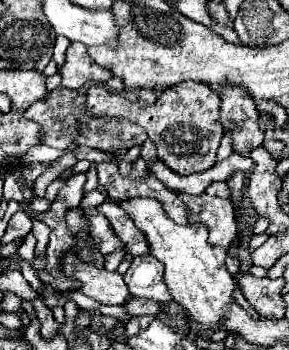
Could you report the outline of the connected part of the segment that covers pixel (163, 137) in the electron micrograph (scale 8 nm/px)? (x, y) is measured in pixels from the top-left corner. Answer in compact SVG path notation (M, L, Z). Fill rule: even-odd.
M202 83L176 85L174 89L164 89L154 103L138 105L128 101L118 93L110 93L104 85L94 85L88 89L86 109L90 115L106 117L126 117L146 129L148 139L156 145L158 159L164 161L178 175L192 175L210 169L216 163L216 151L220 145L220 125L218 125L218 95Z

